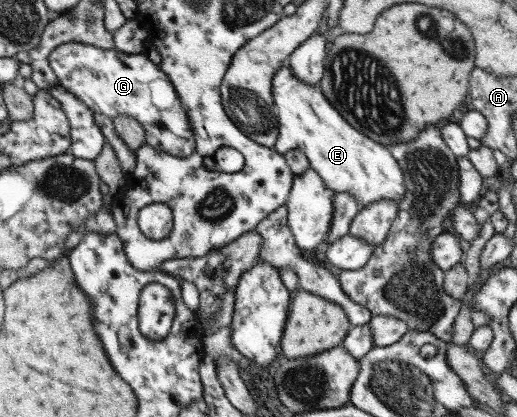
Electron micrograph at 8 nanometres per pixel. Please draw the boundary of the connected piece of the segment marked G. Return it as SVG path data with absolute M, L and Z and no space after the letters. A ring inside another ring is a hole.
M66 42L52 49L48 54L48 65L52 73L68 93L72 93L82 105L86 105L93 114L102 113L110 120L125 116L134 119L144 133L144 144L158 152L168 153L180 159L189 159L195 149L193 129L188 123L186 109L178 100L174 86L158 64L152 63L145 53L126 53L115 48L102 49L82 42Z

